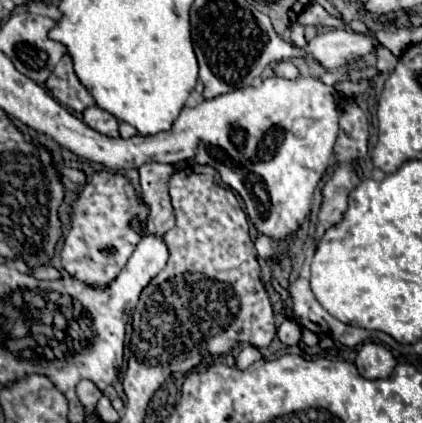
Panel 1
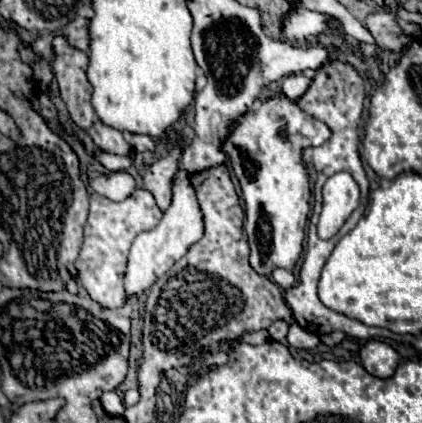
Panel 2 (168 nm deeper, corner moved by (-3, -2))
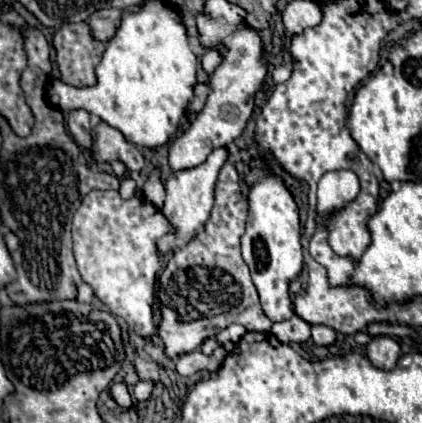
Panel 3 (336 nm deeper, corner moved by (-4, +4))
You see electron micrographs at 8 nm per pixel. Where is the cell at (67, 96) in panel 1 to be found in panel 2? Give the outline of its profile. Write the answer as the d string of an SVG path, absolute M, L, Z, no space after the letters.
M55 38L53 40L53 50L55 50L55 62L53 62L53 72L59 84L59 94L61 100L67 104L71 120L89 130L89 126L95 120L95 110L91 106L91 84L85 76L87 70L87 56L67 44L65 38Z

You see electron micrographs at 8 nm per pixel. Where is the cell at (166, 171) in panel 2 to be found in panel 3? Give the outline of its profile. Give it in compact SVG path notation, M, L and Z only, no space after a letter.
M154 170L144 186L144 198L150 202L150 204L156 204L156 208L162 208L164 206L164 184L160 182L160 172Z

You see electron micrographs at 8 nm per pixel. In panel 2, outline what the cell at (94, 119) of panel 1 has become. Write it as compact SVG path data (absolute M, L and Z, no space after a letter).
M99 118L93 122L89 136L93 138L95 146L101 148L101 150L107 150L107 152L113 152L113 154L129 154L131 152L127 140L123 138L123 132L103 124Z

